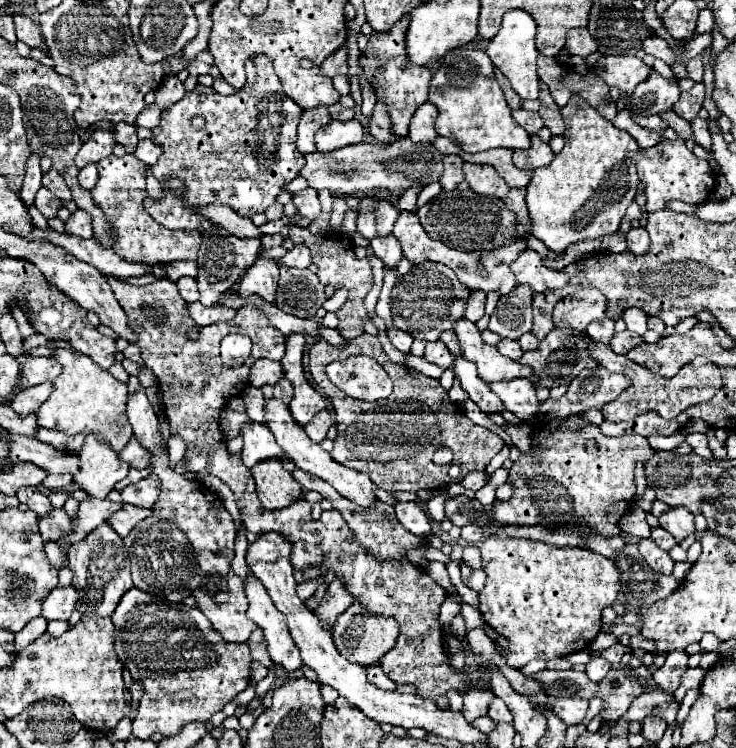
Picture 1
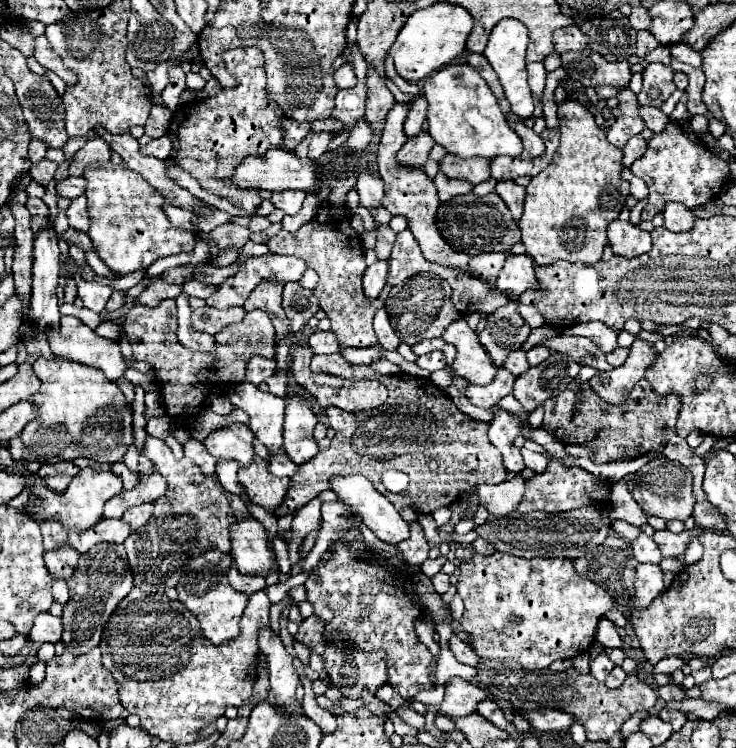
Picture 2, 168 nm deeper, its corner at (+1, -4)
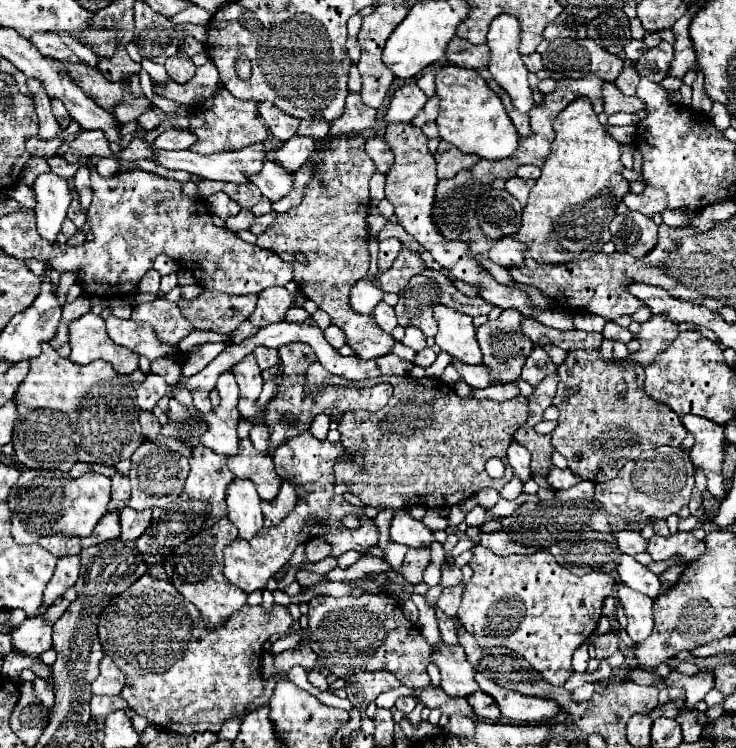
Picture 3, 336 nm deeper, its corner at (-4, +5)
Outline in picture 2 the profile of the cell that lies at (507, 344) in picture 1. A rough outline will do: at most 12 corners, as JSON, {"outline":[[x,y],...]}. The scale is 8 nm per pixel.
{"outline":[[518,349],[506,359],[504,367],[514,375],[530,369],[526,351]]}

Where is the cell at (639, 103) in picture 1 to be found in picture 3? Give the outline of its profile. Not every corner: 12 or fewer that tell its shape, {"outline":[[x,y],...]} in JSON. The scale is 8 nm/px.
{"outline":[[663,42],[647,50],[637,64],[639,74],[659,84],[669,76],[675,56]]}

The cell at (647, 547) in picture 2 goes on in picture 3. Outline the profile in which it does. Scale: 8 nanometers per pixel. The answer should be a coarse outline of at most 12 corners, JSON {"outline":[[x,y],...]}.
{"outline":[[635,530],[615,532],[619,550],[635,556],[647,540]]}

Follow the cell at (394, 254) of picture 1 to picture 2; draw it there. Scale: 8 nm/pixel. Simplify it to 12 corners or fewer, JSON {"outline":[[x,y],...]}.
{"outline":[[376,261],[364,271],[362,289],[378,299],[386,285],[388,261]]}

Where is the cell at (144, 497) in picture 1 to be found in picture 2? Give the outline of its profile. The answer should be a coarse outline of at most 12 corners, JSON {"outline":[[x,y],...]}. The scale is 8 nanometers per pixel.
{"outline":[[154,505],[130,507],[124,521],[138,531],[152,515]]}

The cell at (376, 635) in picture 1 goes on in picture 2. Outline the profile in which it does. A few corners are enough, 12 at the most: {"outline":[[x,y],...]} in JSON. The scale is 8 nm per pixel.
{"outline":[[338,649],[322,657],[330,683],[358,699],[388,683],[384,651]]}

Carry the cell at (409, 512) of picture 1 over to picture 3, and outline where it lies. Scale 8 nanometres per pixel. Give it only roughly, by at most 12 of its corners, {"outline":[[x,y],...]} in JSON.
{"outline":[[429,546],[409,548],[401,574],[407,582],[421,582],[431,560]]}

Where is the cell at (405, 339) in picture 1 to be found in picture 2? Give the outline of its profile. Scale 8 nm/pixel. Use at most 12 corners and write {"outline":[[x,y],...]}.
{"outline":[[384,307],[376,311],[374,331],[386,351],[396,351],[396,337]]}

